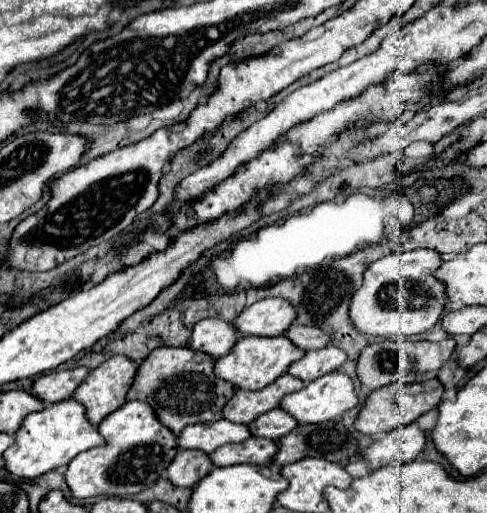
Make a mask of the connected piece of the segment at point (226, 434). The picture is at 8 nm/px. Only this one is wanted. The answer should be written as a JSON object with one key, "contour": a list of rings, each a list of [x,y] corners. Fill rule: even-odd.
{"contour":[[[221,419],[221,421],[213,421],[213,423],[185,427],[177,437],[177,445],[181,449],[199,449],[203,453],[213,453],[221,445],[239,443],[249,437],[251,437],[251,433],[249,433],[247,425],[239,425],[239,423]]]}

